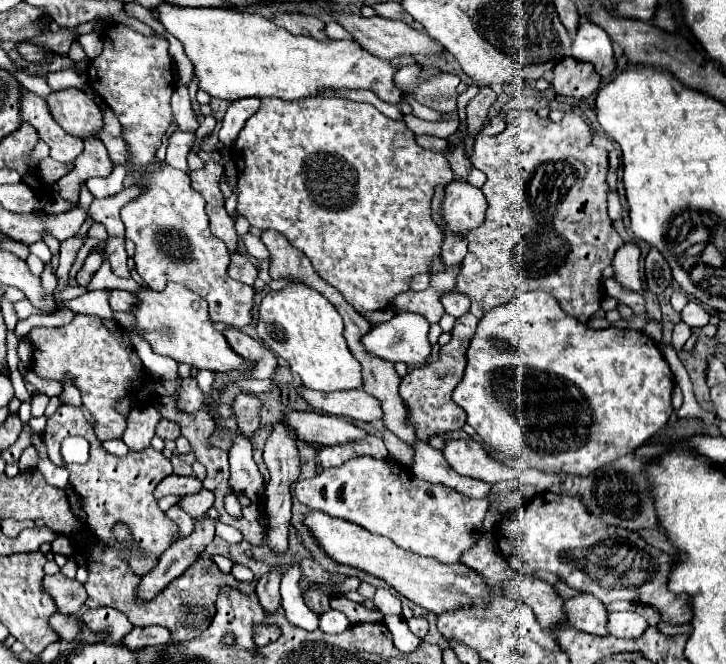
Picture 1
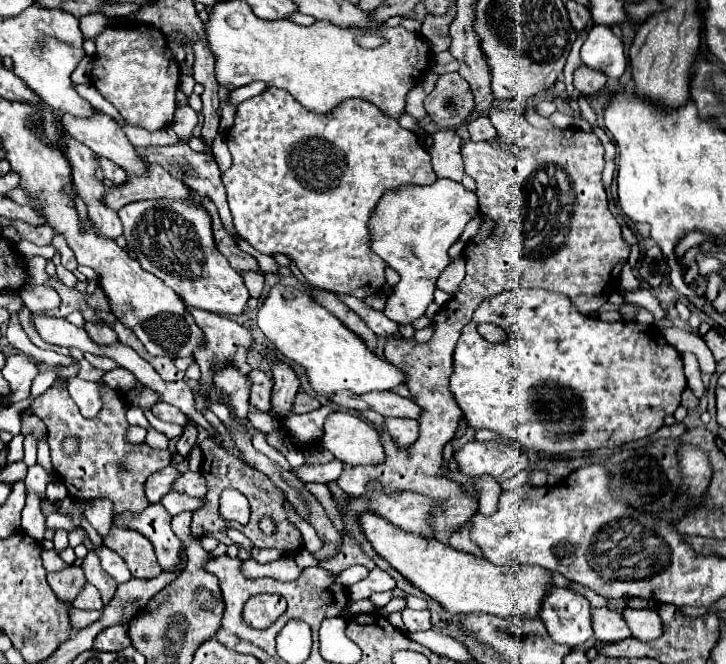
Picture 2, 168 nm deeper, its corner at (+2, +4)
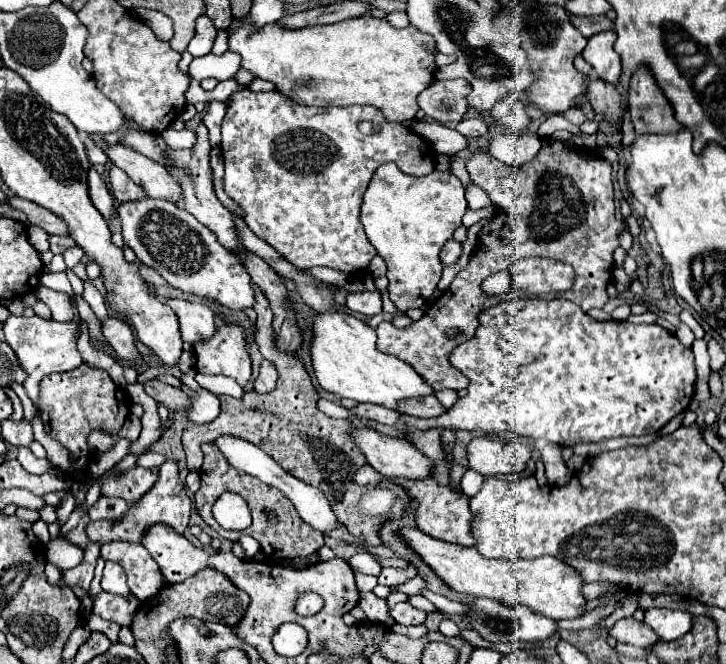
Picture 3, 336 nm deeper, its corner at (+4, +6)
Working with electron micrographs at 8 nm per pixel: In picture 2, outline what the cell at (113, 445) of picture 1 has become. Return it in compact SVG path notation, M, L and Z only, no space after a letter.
M130 405L127 412L126 418L130 425L138 425L145 429L148 429L150 424L146 419L144 412L141 408Z

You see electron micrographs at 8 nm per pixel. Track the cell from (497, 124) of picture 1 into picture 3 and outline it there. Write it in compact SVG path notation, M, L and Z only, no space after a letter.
M467 118L467 120L463 120L463 122L457 124L457 130L463 136L469 136L469 138L473 138L473 136L485 136L489 132L487 124L481 118Z

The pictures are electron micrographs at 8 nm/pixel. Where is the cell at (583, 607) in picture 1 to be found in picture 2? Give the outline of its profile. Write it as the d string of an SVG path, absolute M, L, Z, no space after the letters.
M593 608L591 614L593 614L593 632L601 644L631 638L631 630L619 610Z

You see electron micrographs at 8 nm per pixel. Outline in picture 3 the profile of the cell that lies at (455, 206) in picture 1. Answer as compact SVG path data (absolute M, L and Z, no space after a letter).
M383 164L375 170L361 206L361 222L369 242L387 264L389 298L399 312L423 306L423 294L433 294L441 280L439 252L453 232L461 226L467 210L465 190L451 172L431 172L415 178L403 174L395 164Z

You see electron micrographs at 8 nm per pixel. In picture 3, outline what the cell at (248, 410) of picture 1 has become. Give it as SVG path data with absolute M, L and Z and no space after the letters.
M263 360L263 362L261 362L261 372L259 372L259 376L257 376L255 384L253 384L255 392L267 394L267 392L271 392L271 390L275 388L275 382L277 382L277 370L273 368L271 362Z

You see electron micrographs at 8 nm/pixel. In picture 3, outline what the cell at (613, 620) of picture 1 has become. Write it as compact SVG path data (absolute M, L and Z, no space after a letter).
M649 608L645 610L643 622L647 622L659 640L677 640L691 628L691 614L669 608Z

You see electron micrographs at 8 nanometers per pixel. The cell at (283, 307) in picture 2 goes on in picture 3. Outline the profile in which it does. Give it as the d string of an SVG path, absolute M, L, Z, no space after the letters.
M313 312L309 316L309 328L313 332L311 360L319 386L339 398L351 398L357 402L381 404L397 408L399 400L431 394L431 386L423 384L423 378L403 360L383 354L375 348L375 330L347 312Z

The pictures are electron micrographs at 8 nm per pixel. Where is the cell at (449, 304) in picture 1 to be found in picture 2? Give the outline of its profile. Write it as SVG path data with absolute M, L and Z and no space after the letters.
M459 256L459 258L451 260L451 264L441 272L437 286L453 296L457 292L457 284L461 284L463 278L465 278L465 258Z

